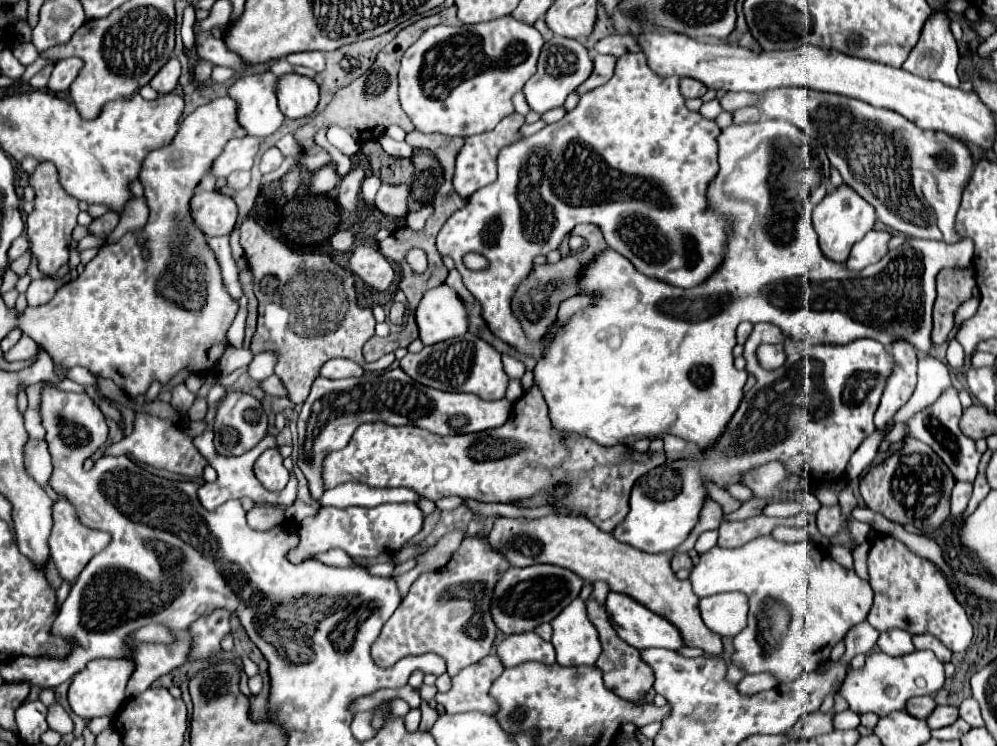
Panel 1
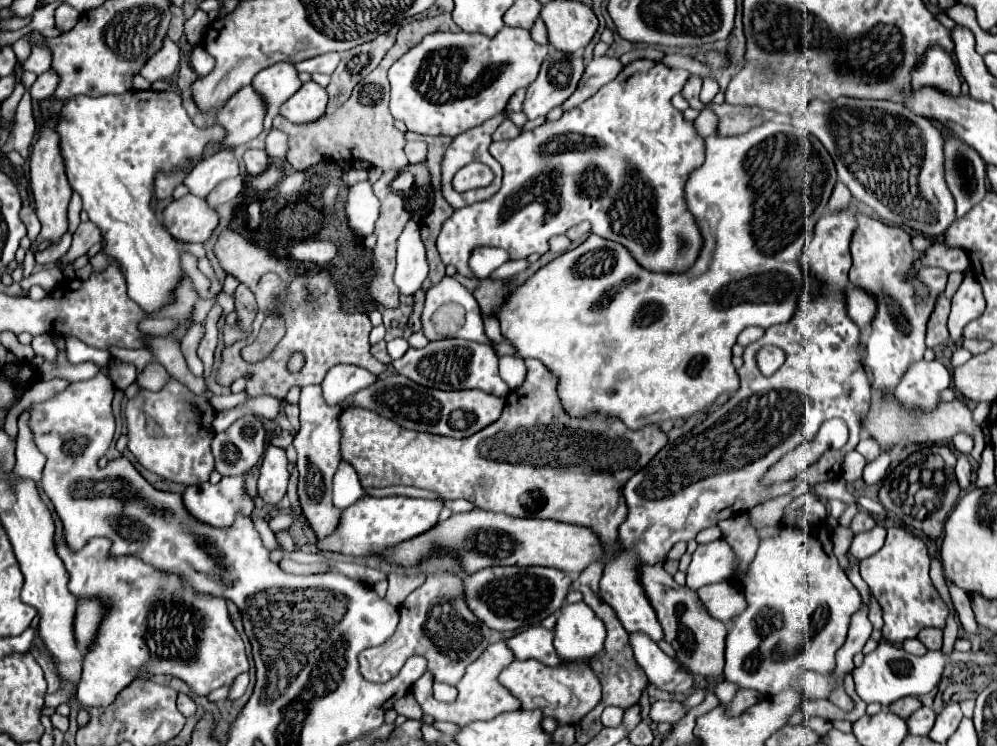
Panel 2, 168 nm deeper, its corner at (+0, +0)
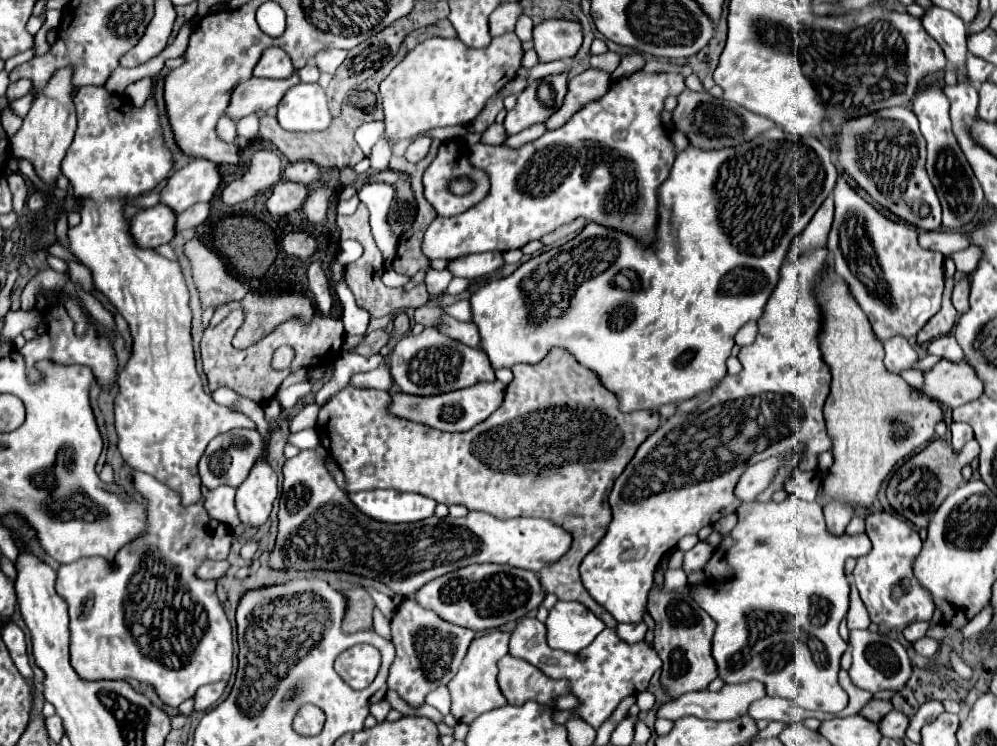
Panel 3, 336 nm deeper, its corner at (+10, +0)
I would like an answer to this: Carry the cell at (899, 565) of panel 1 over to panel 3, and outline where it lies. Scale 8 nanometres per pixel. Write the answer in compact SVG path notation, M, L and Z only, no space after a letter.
M880 511L866 517L866 535L872 541L872 551L858 559L852 575L860 599L870 613L870 621L878 625L880 633L902 631L912 621L930 621L934 613L932 597L912 573L914 559L922 549L918 529L904 517Z

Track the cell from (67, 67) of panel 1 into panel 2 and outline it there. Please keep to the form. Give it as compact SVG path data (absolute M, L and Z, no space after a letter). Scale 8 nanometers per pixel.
M48 69L46 73L38 75L36 83L34 83L32 89L30 89L32 97L38 99L38 101L42 101L42 99L50 99L52 93L54 93L54 89L58 87L58 81L60 81L60 77L54 73L54 69Z

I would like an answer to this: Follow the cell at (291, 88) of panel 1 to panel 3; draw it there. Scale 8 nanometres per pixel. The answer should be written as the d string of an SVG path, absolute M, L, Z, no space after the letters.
M298 83L278 105L278 121L286 131L324 131L332 119L326 93L318 83Z

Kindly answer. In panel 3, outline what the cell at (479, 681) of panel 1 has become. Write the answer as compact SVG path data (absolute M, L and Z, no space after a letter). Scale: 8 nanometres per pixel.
M496 629L496 631L484 633L482 637L476 637L472 641L472 645L468 647L468 653L466 653L456 677L448 683L448 689L452 693L452 715L456 717L456 721L470 725L478 715L498 709L508 703L496 683L496 675L498 675L496 663L498 663L498 659L502 659L508 653L508 639L510 639L510 631Z

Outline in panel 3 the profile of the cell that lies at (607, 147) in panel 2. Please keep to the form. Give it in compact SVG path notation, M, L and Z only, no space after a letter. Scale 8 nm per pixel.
M634 73L630 77L622 77L618 81L612 81L612 87L608 89L608 93L598 99L598 101L592 101L588 103L586 107L582 107L566 125L562 125L560 129L556 131L546 131L540 139L532 141L532 143L526 143L524 147L520 149L510 149L510 147L504 147L504 145L482 145L482 143L476 143L472 145L468 151L470 151L470 163L474 167L482 167L486 171L486 175L492 175L492 187L488 191L488 195L474 207L470 207L468 211L464 211L462 215L456 215L456 217L436 217L426 235L424 235L424 243L422 243L422 253L428 257L428 259L458 259L458 257L464 257L464 255L470 255L470 253L482 253L482 251L506 251L506 249L520 249L524 247L528 241L532 239L540 239L542 235L554 231L556 227L564 225L564 223L570 223L574 221L576 217L586 217L588 221L594 221L594 223L600 223L600 225L606 225L606 227L614 227L614 229L622 229L622 231L628 231L636 237L640 237L642 243L648 243L652 241L652 233L656 231L656 189L662 185L662 181L668 177L670 169L672 169L672 163L674 163L674 145L670 141L670 137L666 135L662 123L660 123L660 111L664 109L664 99L670 97L670 95L680 95L684 91L684 77L678 75L678 73Z

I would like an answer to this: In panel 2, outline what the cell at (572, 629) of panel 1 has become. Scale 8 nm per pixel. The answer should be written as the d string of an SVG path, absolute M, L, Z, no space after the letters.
M564 603L554 627L554 649L564 661L580 661L604 649L606 629L596 613L584 603Z

